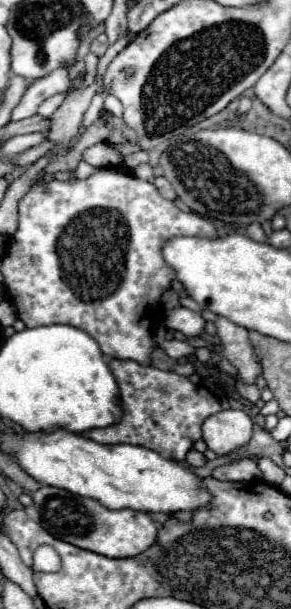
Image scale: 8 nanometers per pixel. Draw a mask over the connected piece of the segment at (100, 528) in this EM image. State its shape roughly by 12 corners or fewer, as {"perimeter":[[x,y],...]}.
{"perimeter":[[66,489],[34,495],[40,525],[104,557],[134,557],[158,535],[142,511]]}

